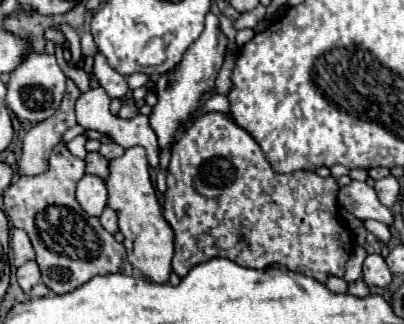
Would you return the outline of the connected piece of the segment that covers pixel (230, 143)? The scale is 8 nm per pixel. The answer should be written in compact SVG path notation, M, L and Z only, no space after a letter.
M207 113L201 115L189 129L185 129L179 139L173 145L173 153L171 153L171 163L167 169L167 191L165 191L165 203L163 203L163 215L169 221L169 225L175 231L175 257L173 257L173 271L181 277L185 277L189 273L189 269L193 269L199 263L205 263L209 259L215 257L223 257L223 259L231 259L233 263L241 265L241 267L251 267L251 269L265 269L273 263L287 267L289 271L297 271L301 275L313 277L319 283L327 283L327 279L331 275L335 277L343 277L345 275L345 263L349 261L351 253L353 253L353 237L351 231L345 229L339 219L337 219L337 193L339 193L339 185L335 181L335 177L319 177L313 171L295 171L289 175L279 175L271 169L271 165L267 163L261 147L257 145L257 141L239 125L235 125L227 115L221 113Z

